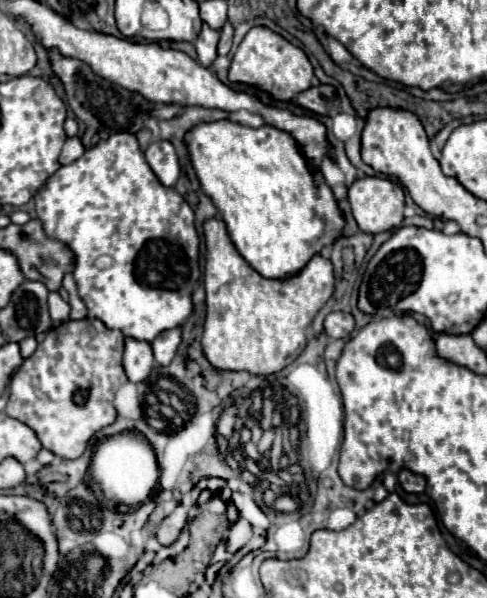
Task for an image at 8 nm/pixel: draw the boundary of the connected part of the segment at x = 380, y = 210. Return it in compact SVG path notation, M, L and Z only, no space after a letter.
M362 177L348 187L348 201L364 233L400 227L404 219L404 189L386 177Z

